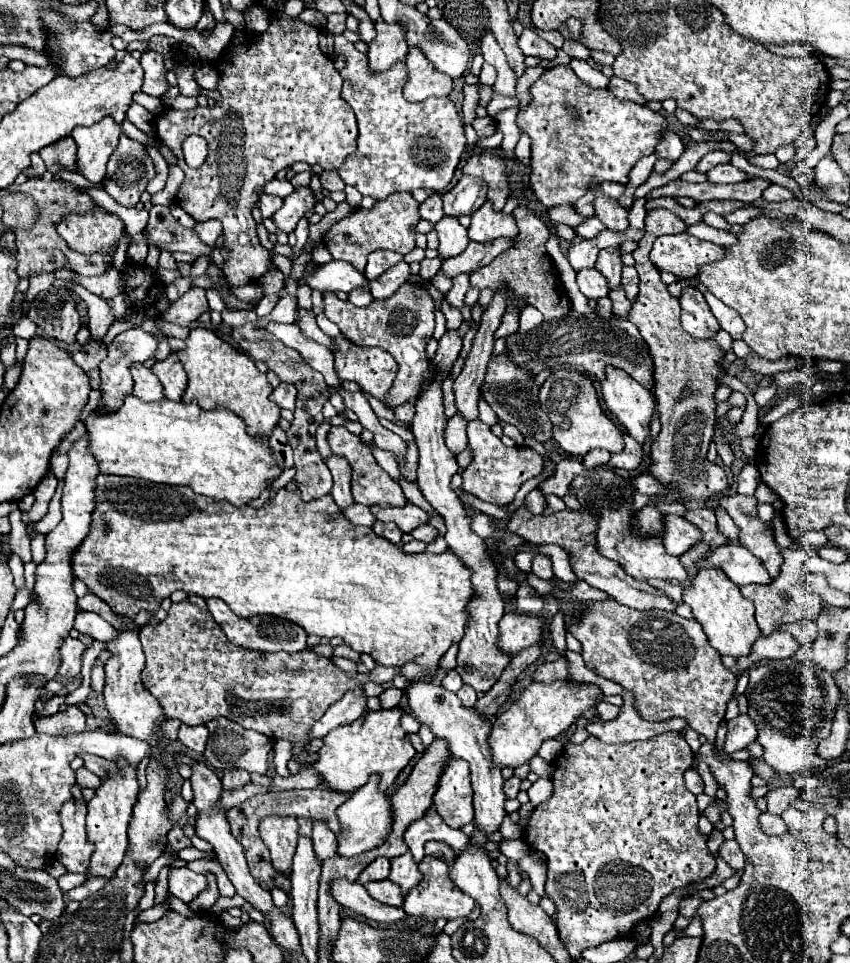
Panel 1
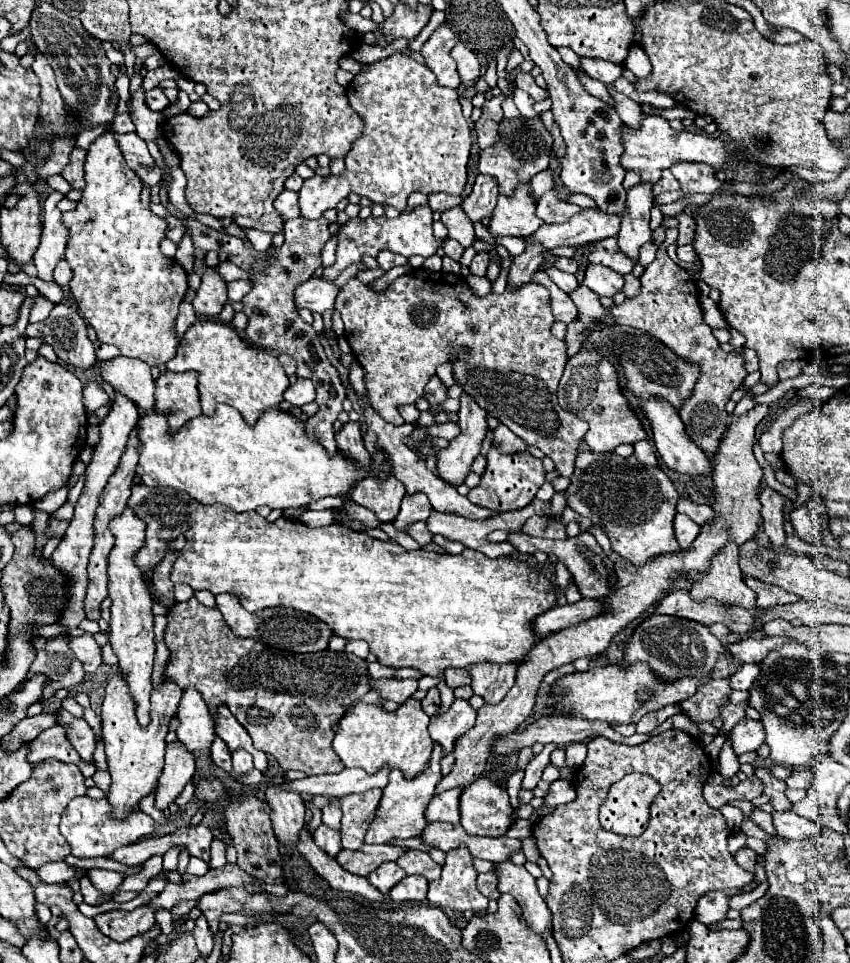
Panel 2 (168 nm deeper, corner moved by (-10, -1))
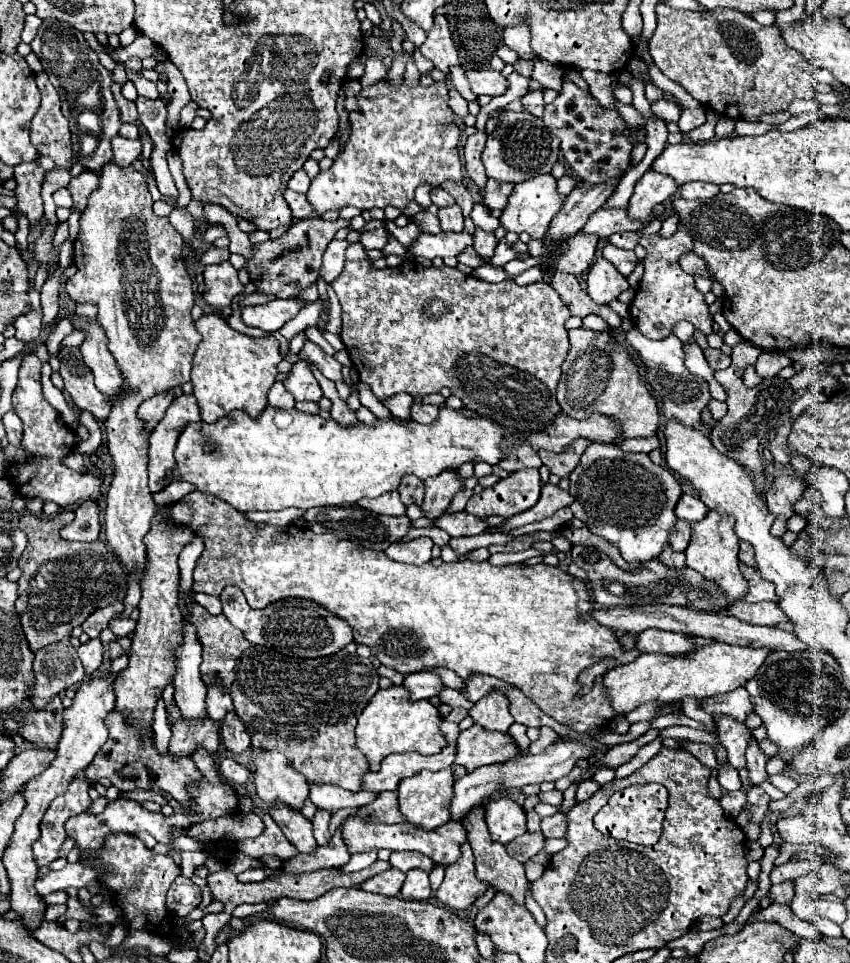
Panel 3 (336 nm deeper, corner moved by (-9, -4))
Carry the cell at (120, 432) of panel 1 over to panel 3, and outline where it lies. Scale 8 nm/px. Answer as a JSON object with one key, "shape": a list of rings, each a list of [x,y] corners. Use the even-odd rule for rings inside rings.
{"shape":[[[268,406],[262,410],[260,418],[252,420],[246,412],[230,412],[222,420],[214,424],[194,422],[188,424],[176,444],[176,468],[168,474],[170,482],[190,482],[196,486],[198,492],[208,496],[220,498],[232,504],[240,512],[250,510],[284,510],[288,506],[294,508],[314,508],[314,506],[344,506],[354,504],[360,498],[378,498],[384,492],[396,490],[400,478],[404,474],[416,474],[418,478],[426,480],[430,476],[440,474],[442,470],[456,470],[468,460],[484,460],[488,464],[498,464],[502,454],[498,450],[500,438],[504,434],[514,434],[526,438],[534,450],[546,448],[552,452],[562,452],[568,444],[572,444],[578,436],[590,438],[592,442],[616,442],[618,438],[618,424],[614,418],[606,418],[600,414],[592,414],[588,420],[574,420],[566,414],[560,414],[554,424],[546,430],[538,432],[514,432],[508,430],[488,418],[466,418],[456,410],[442,408],[440,418],[434,424],[404,424],[398,420],[378,420],[372,428],[364,424],[356,426],[340,426],[334,420],[322,420],[322,416],[312,416],[298,412],[296,408],[280,410]]]}

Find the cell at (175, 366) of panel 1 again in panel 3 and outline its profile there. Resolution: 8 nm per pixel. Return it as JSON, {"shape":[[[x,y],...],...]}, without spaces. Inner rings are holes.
{"shape":[[[192,394],[174,396],[170,408],[166,410],[164,418],[150,434],[150,448],[148,448],[148,476],[150,476],[150,492],[160,492],[162,486],[158,484],[174,468],[174,446],[180,432],[186,424],[200,420],[200,408]]]}

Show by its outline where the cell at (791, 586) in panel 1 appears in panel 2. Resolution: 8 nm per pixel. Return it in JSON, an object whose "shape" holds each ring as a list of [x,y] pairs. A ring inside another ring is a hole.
{"shape":[[[745,577],[745,583],[757,593],[757,607],[759,609],[767,609],[771,605],[783,605],[783,603],[795,603],[795,601],[799,601],[799,597],[795,593],[783,591],[777,585],[769,585],[769,583],[759,581],[759,579]]]}

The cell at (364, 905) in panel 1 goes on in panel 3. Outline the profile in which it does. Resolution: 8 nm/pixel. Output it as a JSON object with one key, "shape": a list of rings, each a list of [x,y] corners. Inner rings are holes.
{"shape":[[[278,802],[276,808],[270,808],[270,816],[282,828],[288,842],[296,846],[298,852],[312,854],[318,850],[318,844],[316,844],[316,838],[312,832],[312,822],[306,820],[300,812],[294,812],[288,806]]]}

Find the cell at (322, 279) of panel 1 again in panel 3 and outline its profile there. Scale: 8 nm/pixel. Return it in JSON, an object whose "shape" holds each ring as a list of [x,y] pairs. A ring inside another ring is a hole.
{"shape":[[[300,296],[272,300],[272,302],[266,302],[262,306],[246,306],[242,310],[242,320],[246,326],[274,332],[274,330],[280,330],[284,322],[294,318],[304,306],[306,306],[306,302]]]}

